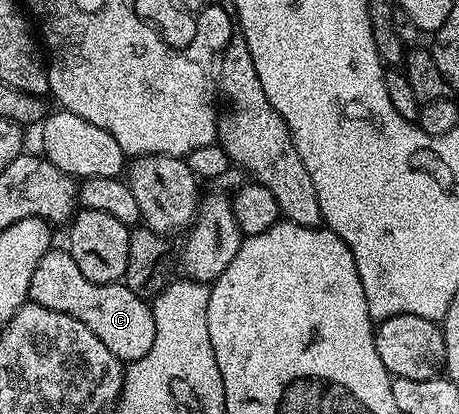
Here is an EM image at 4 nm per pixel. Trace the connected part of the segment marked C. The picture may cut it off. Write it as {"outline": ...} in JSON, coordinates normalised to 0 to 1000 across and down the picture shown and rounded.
{"outline":[[[109,601],[92,621],[87,638],[78,638],[78,657],[70,657],[63,727],[174,773],[174,783],[209,802],[209,814],[227,829],[227,841],[235,841],[235,850],[244,850],[244,860],[253,860],[268,879],[305,870],[305,860],[322,860],[322,841],[331,841],[331,819],[340,812],[336,754],[320,722],[296,715],[296,705],[281,700],[266,681],[237,681],[220,691],[192,676],[192,667],[183,667],[183,657],[166,647],[166,628],[157,628],[157,618],[142,601]]]}

